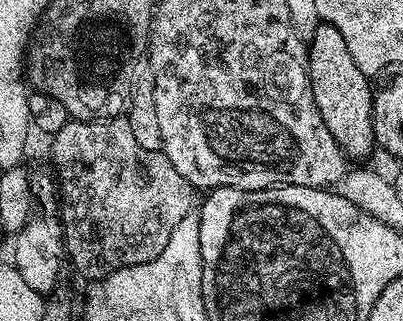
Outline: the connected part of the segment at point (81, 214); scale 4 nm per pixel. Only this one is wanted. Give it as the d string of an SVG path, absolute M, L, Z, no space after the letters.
M123 115L112 117L109 121L77 121L70 119L65 123L65 127L61 128L61 131L57 131L55 136L50 138L49 143L51 143L51 163L49 165L57 182L65 257L69 265L71 261L72 267L81 276L87 277L88 282L92 282L104 280L110 273L116 273L130 265L149 263L153 259L162 257L165 251L165 243L169 243L169 235L173 235L173 227L177 227L177 223L181 223L181 219L185 219L192 212L191 193L193 194L193 186L178 173L177 167L173 167L173 163L169 163L167 156L161 151L157 153L145 151L145 147L141 147L141 143L137 143L137 139L133 139L133 127L129 127L127 118Z

